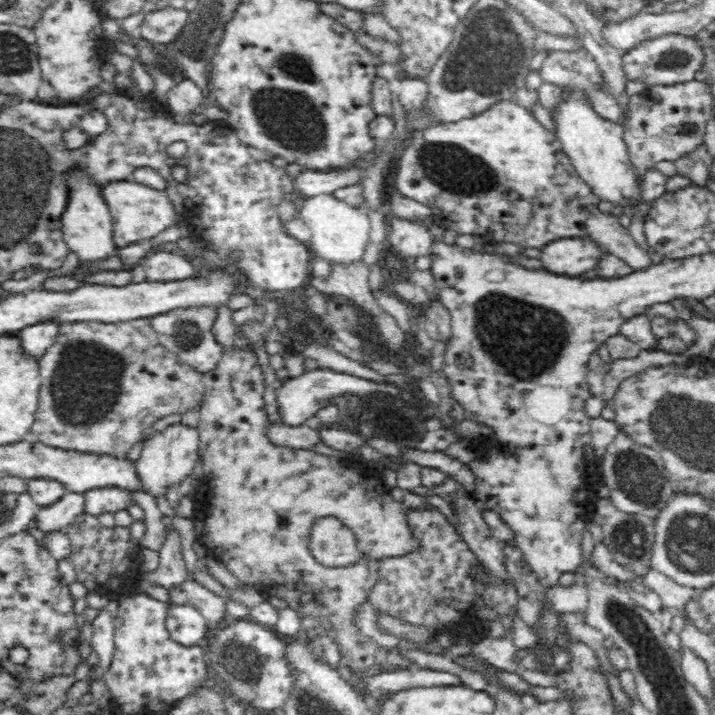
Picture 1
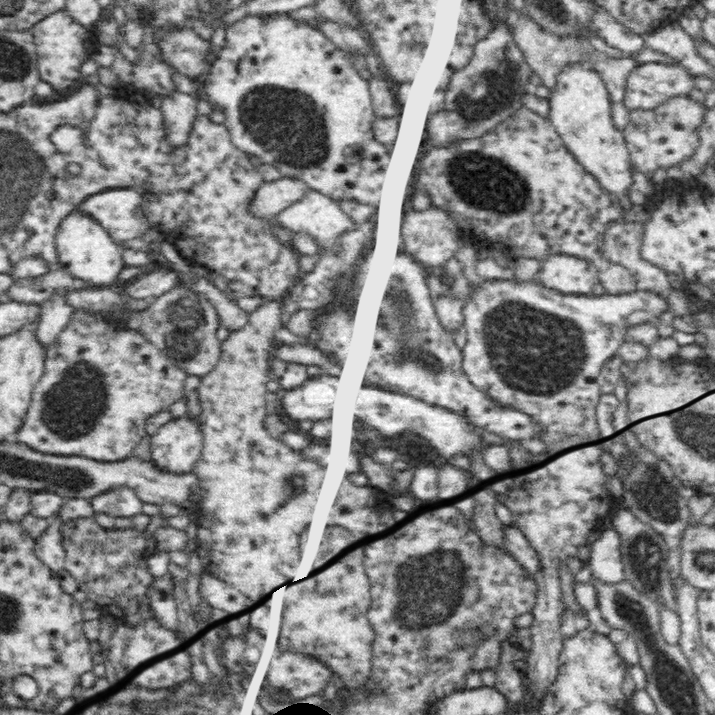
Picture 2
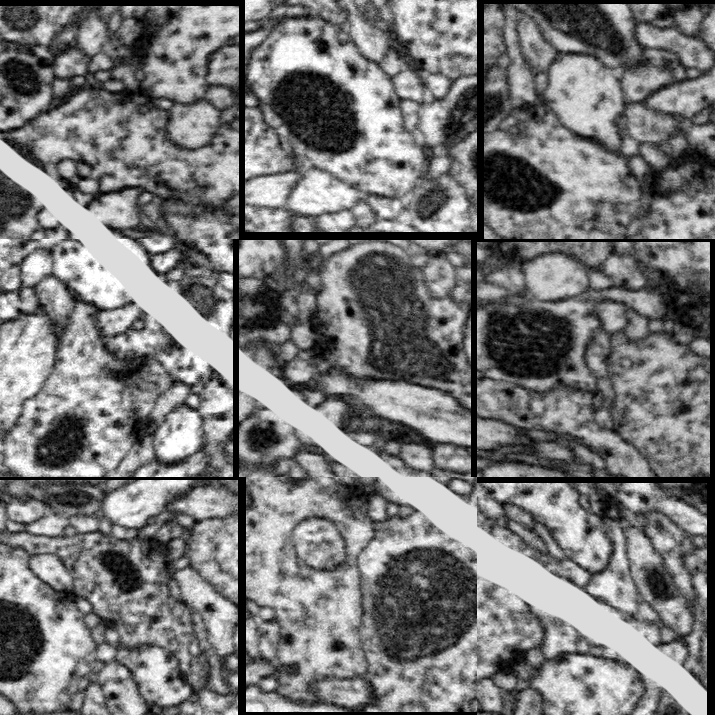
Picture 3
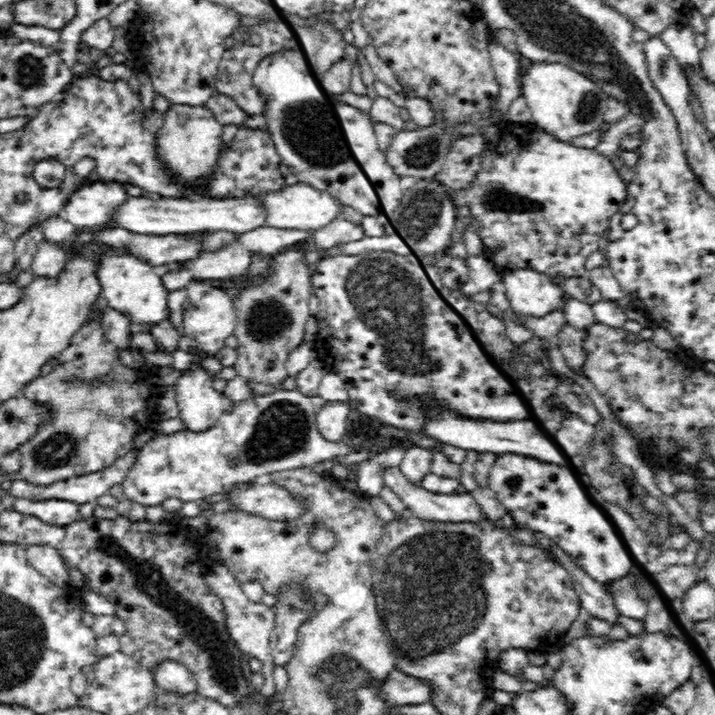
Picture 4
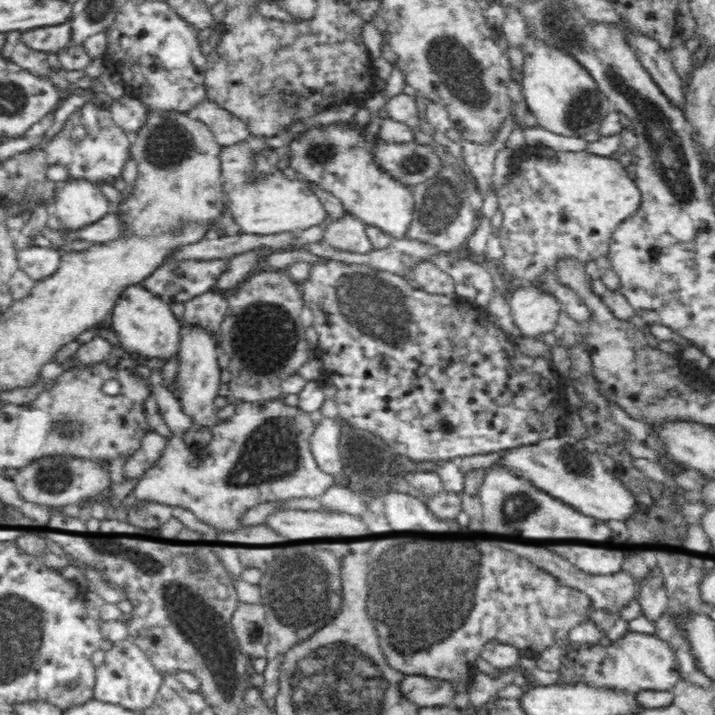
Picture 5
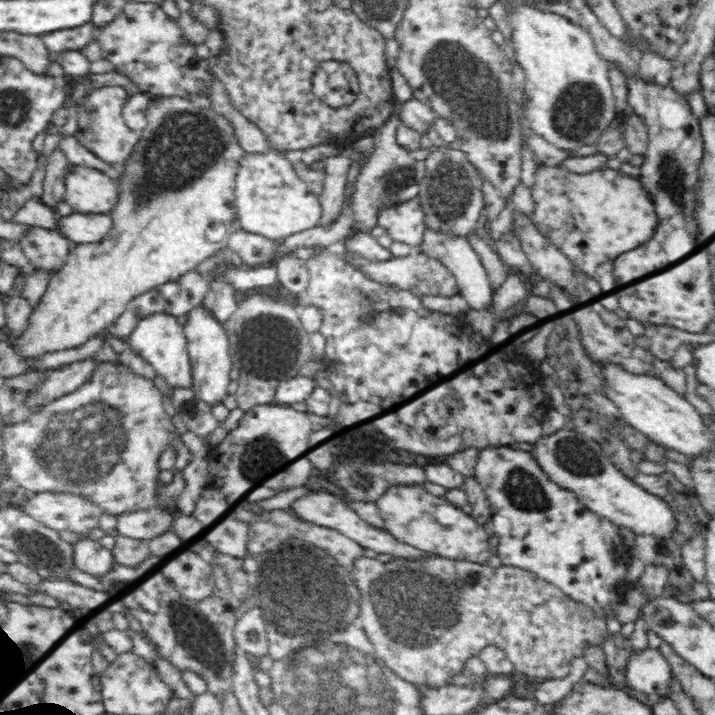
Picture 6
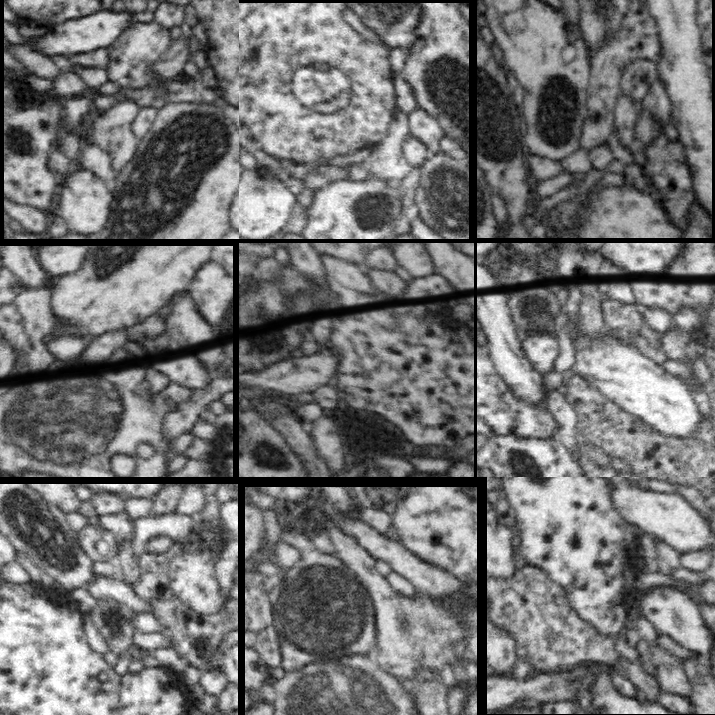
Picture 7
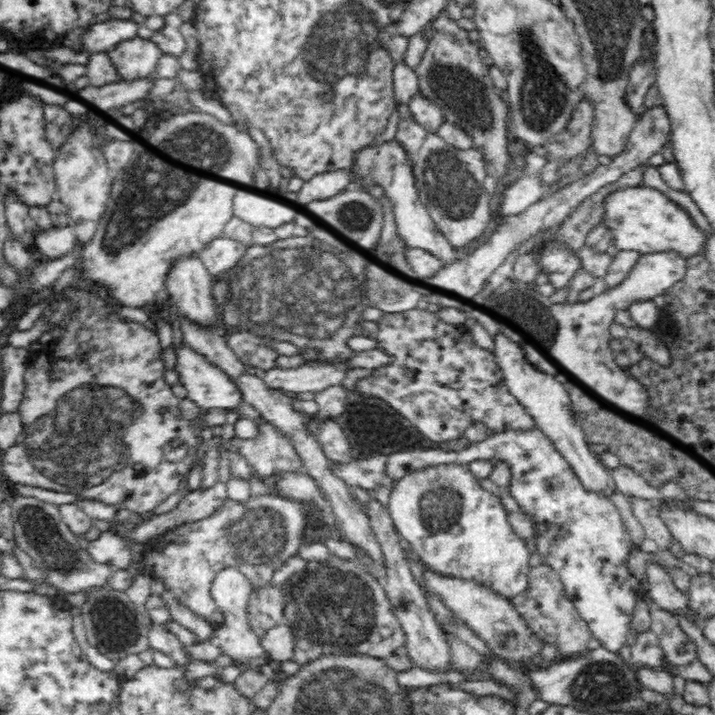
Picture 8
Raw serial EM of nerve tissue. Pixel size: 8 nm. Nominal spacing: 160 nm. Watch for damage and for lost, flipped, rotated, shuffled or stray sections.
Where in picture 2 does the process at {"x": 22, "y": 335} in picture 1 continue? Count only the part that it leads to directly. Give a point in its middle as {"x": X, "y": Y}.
{"x": 56, "y": 313}

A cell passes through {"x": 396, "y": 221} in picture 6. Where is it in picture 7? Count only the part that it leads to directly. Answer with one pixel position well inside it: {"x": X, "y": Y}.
{"x": 410, "y": 253}

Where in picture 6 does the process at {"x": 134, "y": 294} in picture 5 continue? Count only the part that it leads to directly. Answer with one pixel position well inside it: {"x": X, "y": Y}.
{"x": 161, "y": 339}

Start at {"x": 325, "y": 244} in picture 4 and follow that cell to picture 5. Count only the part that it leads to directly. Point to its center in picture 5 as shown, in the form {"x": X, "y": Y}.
{"x": 349, "y": 234}

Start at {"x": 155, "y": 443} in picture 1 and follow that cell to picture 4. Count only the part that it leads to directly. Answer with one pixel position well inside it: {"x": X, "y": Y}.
{"x": 200, "y": 405}

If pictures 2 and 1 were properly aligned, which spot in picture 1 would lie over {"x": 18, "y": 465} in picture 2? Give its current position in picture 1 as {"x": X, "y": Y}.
{"x": 24, "y": 463}

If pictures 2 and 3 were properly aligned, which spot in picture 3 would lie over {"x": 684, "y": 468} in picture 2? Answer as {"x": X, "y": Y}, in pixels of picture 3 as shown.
{"x": 674, "y": 468}

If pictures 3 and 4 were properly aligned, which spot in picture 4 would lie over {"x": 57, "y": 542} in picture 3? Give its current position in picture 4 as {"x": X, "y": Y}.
{"x": 61, "y": 524}

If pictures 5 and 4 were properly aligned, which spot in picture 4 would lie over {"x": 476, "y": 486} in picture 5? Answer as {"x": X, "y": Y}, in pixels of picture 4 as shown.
{"x": 485, "y": 462}

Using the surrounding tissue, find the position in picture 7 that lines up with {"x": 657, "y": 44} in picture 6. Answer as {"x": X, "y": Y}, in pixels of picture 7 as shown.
{"x": 633, "y": 46}

